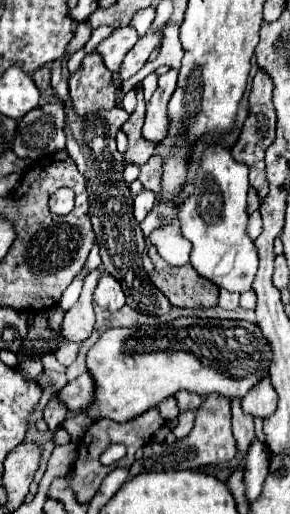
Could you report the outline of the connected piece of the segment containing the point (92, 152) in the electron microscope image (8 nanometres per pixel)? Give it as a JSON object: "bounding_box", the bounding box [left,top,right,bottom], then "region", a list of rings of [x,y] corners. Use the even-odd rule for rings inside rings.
{"bounding_box":[51,20,171,316],"region":[[[87,20],[79,22],[65,56],[61,60],[55,60],[53,68],[51,68],[51,86],[55,90],[55,96],[65,102],[65,110],[67,110],[67,124],[65,124],[67,152],[77,162],[79,172],[87,180],[89,216],[91,216],[93,230],[97,234],[97,242],[101,246],[101,260],[103,260],[105,272],[113,274],[115,280],[123,286],[123,292],[127,296],[127,306],[131,306],[143,314],[149,314],[149,316],[163,316],[171,310],[171,304],[165,298],[165,294],[149,280],[147,272],[143,270],[141,258],[145,252],[145,236],[133,216],[133,196],[131,196],[129,184],[123,178],[125,162],[123,162],[123,154],[117,150],[117,144],[115,144],[115,136],[117,136],[121,124],[129,118],[129,112],[123,108],[113,108],[113,110],[97,112],[97,116],[91,114],[91,116],[79,118],[71,110],[71,100],[69,100],[69,92],[67,92],[67,78],[69,78],[67,60],[73,52],[77,52],[85,46],[89,36],[91,36],[89,22]]]}

